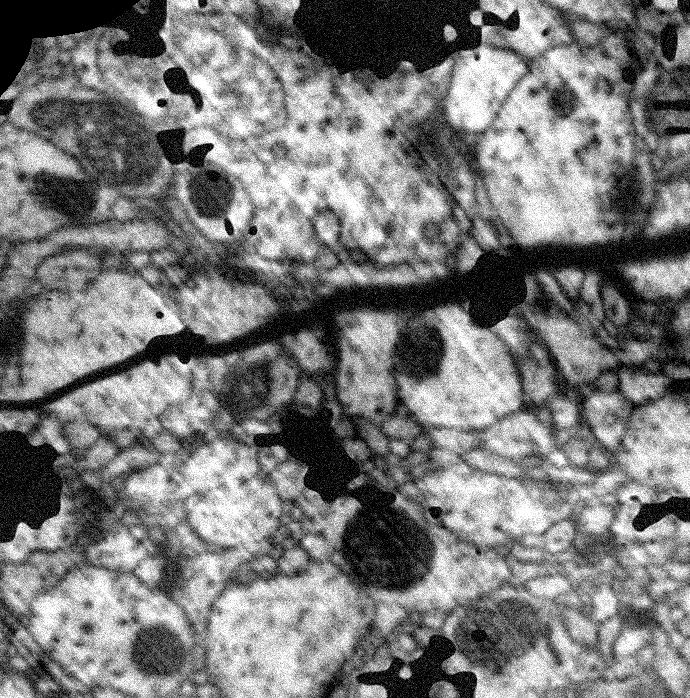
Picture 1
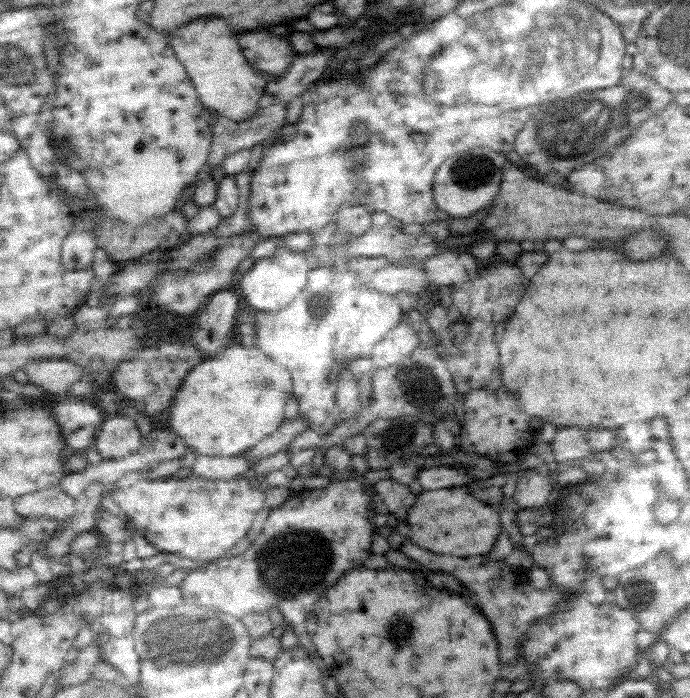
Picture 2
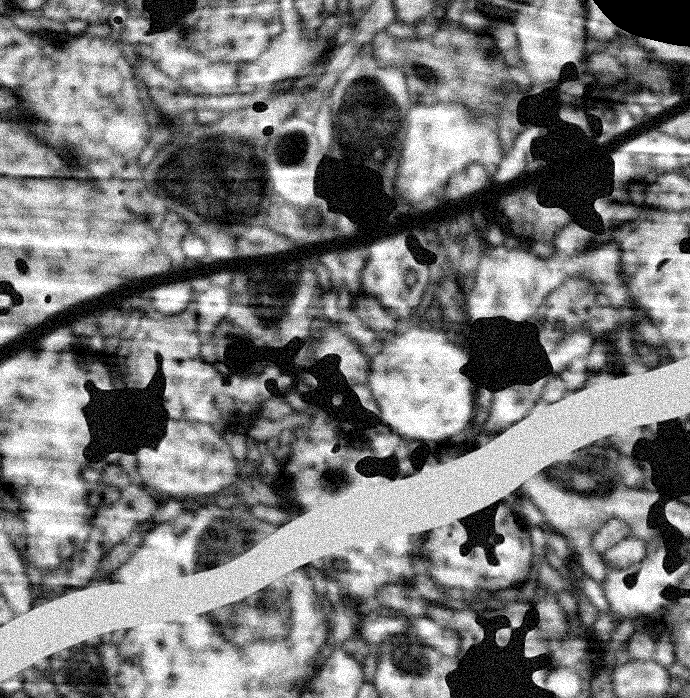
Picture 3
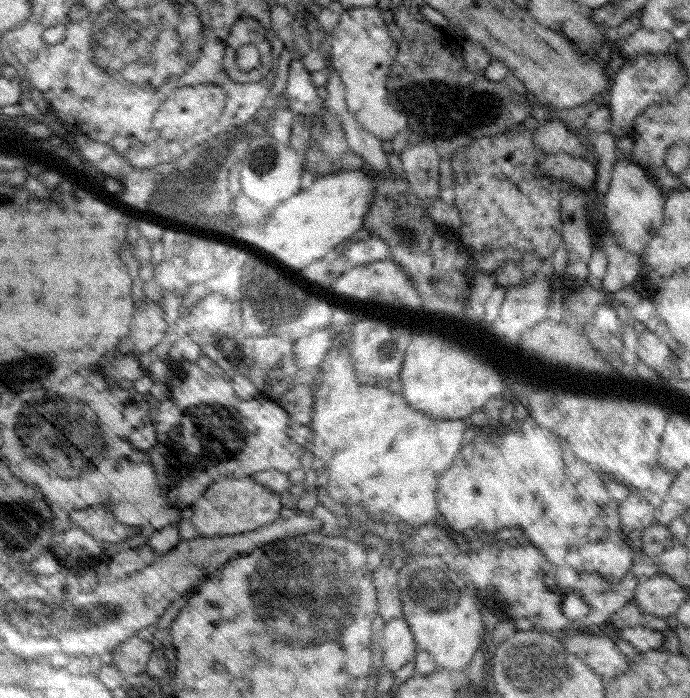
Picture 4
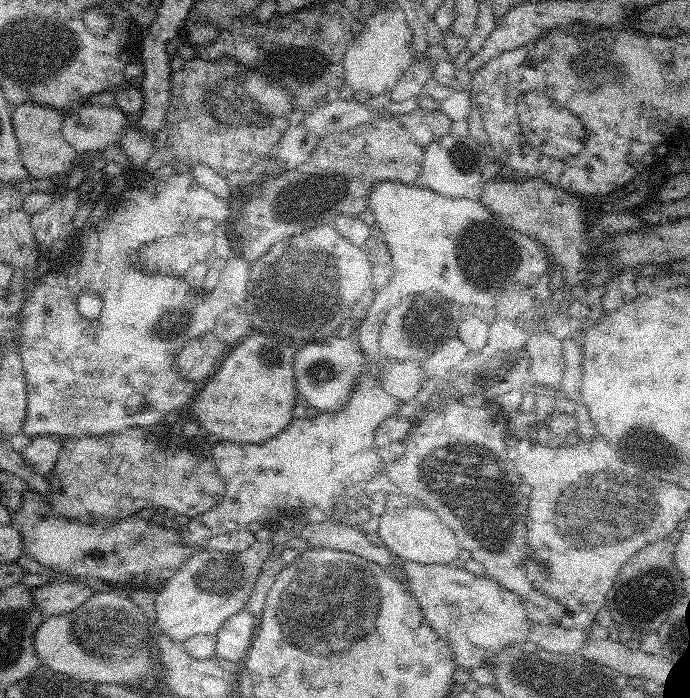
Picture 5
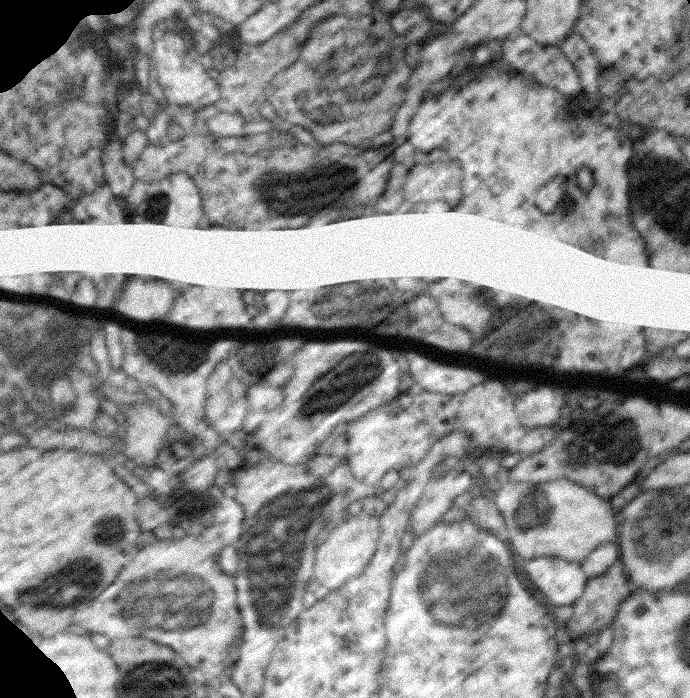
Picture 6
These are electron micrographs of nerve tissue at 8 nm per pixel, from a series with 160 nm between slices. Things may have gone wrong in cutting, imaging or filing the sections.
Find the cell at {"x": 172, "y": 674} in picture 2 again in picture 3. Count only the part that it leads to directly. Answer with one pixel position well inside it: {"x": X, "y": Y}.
{"x": 420, "y": 690}

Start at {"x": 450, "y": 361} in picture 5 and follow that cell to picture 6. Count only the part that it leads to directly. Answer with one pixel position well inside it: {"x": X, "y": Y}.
{"x": 227, "y": 411}

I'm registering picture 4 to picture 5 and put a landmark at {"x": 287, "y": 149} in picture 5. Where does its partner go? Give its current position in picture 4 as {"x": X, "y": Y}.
{"x": 437, "y": 185}

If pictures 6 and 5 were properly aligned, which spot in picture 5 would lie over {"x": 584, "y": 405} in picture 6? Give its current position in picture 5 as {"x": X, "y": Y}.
{"x": 153, "y": 501}

